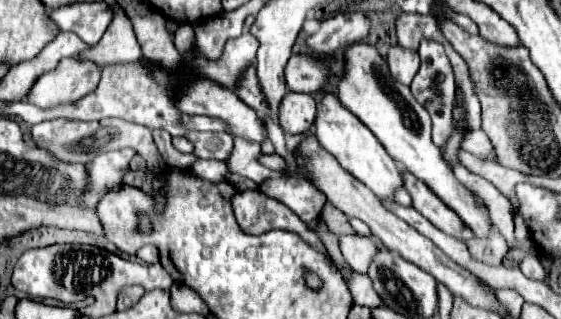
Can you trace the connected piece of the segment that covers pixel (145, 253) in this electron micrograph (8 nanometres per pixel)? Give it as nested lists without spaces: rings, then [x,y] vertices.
[[[151,245],[143,246],[143,248],[138,250],[136,256],[148,264],[159,262],[158,250]]]

